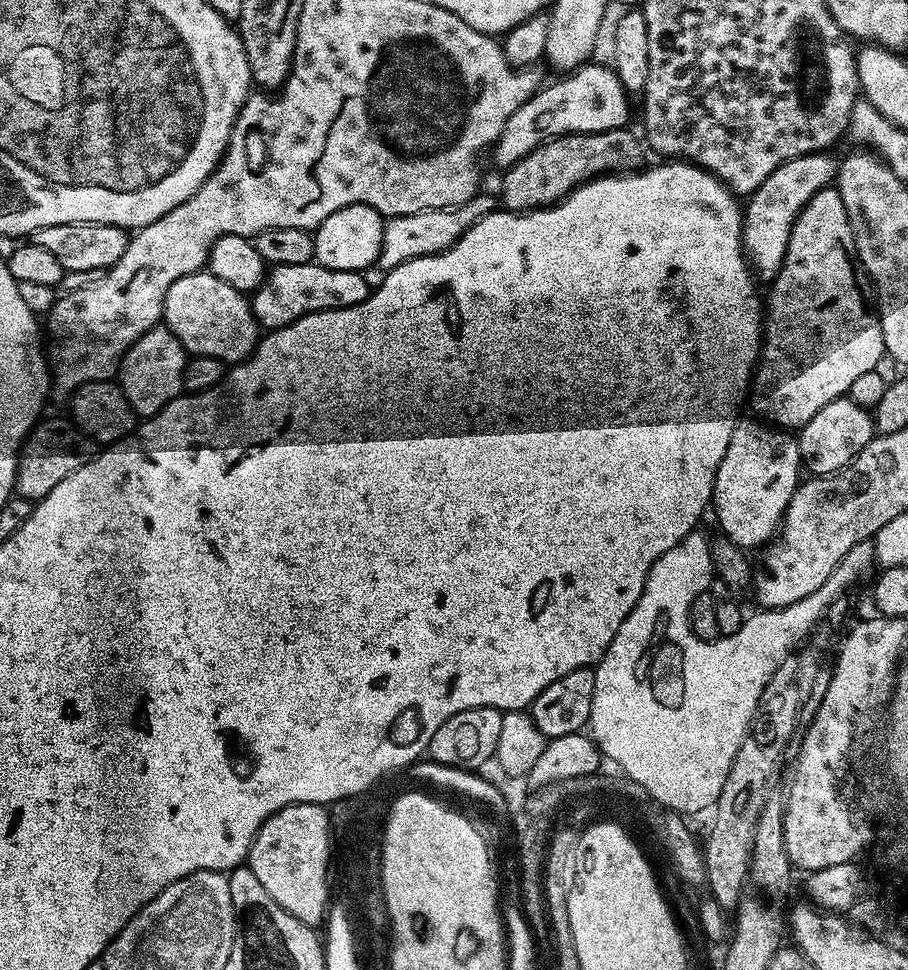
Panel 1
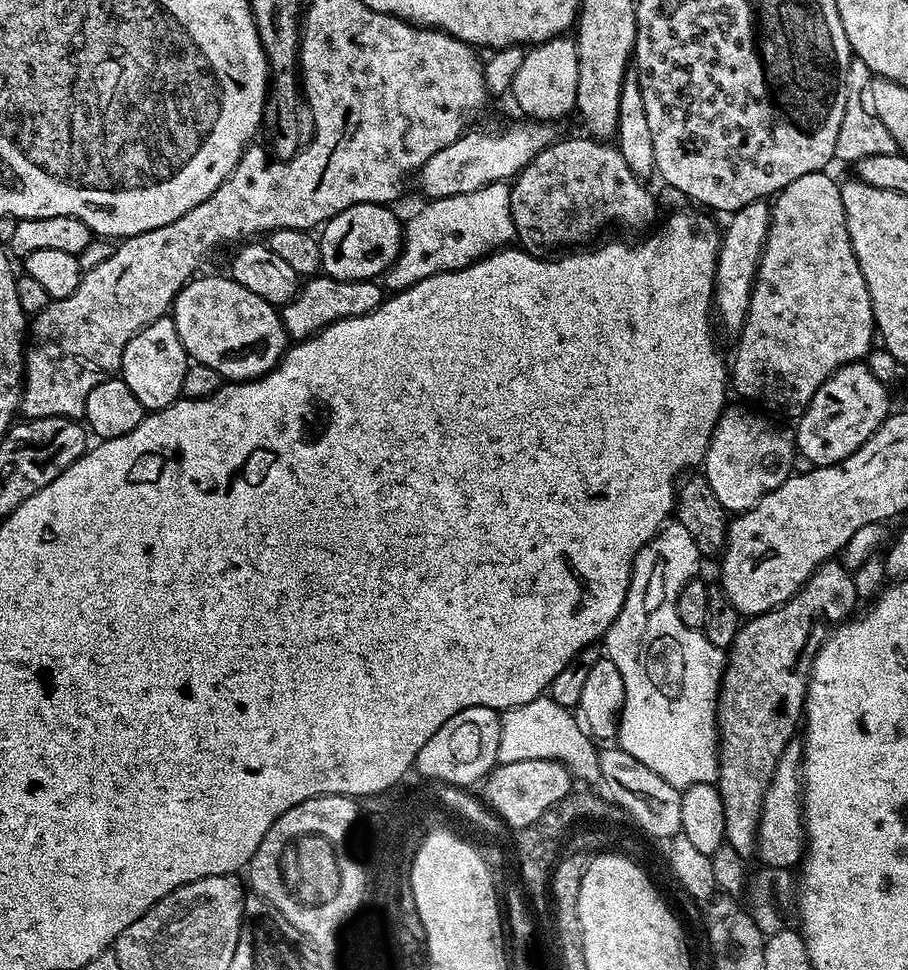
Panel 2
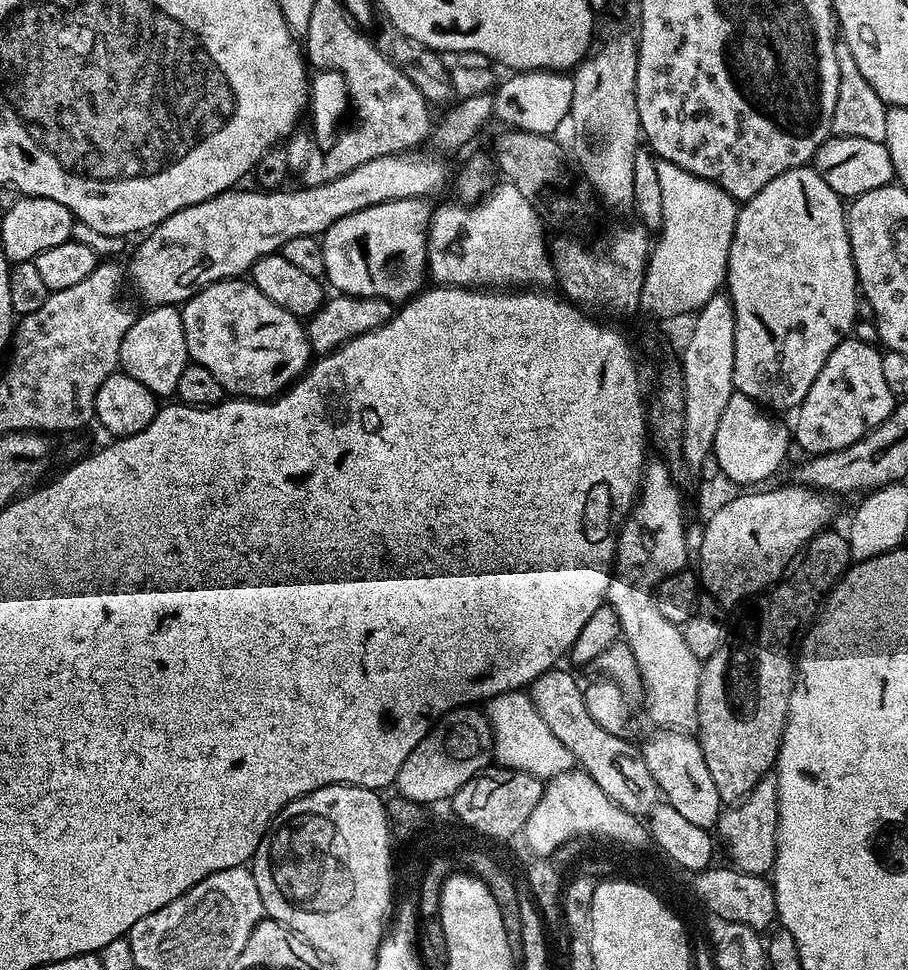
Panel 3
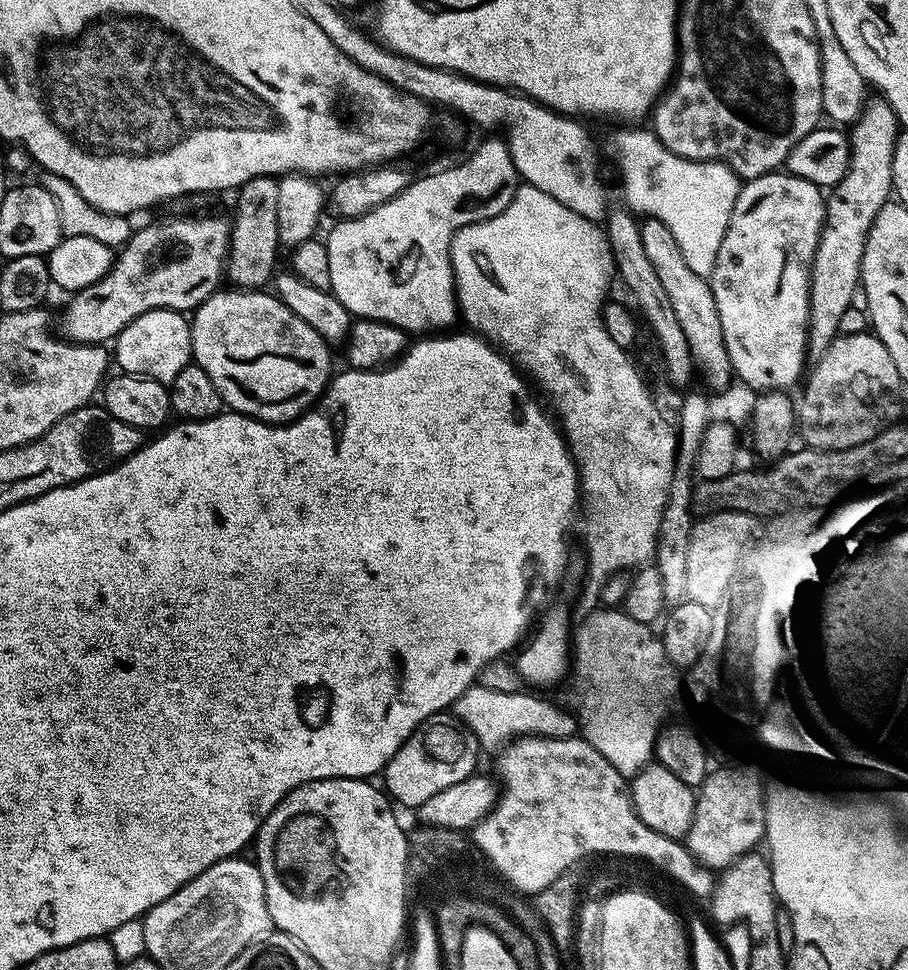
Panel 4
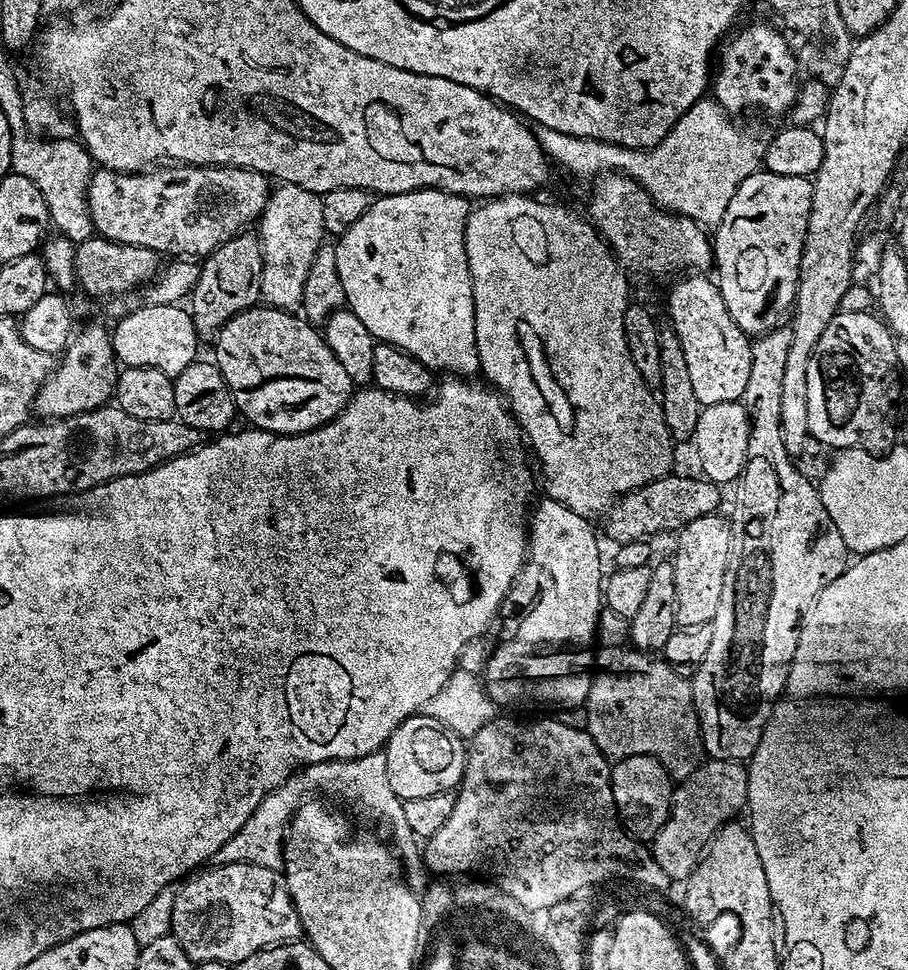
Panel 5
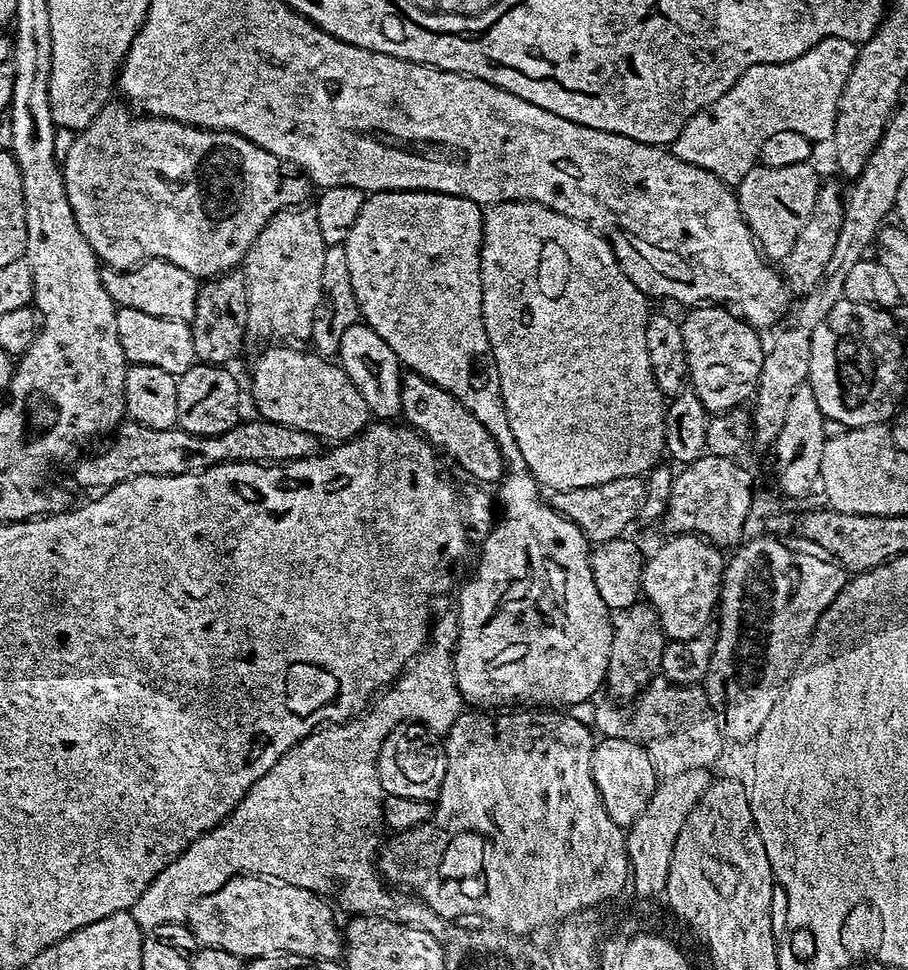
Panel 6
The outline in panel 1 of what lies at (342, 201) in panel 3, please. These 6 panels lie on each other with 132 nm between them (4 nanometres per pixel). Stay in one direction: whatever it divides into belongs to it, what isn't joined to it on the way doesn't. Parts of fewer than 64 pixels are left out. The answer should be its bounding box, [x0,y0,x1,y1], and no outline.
[490,62,630,170]

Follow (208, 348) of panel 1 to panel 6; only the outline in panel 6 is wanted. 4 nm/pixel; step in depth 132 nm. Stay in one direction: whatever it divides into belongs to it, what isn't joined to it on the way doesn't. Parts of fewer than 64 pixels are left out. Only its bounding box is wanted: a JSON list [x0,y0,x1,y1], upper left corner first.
[252,346,369,445]

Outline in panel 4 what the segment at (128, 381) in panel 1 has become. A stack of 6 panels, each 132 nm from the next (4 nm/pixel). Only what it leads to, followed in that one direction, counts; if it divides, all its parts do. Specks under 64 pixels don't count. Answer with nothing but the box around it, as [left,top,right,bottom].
[114,308,192,386]

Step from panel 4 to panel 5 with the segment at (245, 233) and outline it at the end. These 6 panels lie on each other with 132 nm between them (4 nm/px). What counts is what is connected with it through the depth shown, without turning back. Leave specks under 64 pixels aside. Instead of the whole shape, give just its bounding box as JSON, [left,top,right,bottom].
[190,230,262,337]

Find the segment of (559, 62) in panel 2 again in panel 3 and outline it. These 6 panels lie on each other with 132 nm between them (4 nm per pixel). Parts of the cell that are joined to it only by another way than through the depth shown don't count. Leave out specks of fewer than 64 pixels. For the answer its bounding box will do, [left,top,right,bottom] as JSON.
[492,71,574,136]

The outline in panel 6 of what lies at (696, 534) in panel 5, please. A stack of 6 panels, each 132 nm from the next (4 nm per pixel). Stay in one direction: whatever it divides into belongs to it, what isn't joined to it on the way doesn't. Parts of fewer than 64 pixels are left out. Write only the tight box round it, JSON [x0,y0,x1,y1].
[640,538,718,642]

